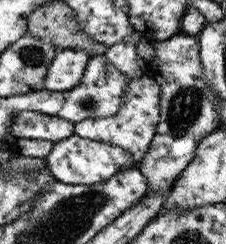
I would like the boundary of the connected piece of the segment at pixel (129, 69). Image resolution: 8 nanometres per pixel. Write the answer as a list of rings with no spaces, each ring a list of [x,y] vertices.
[[[130,33],[122,42],[107,47],[104,56],[112,61],[125,75],[140,77],[148,71],[145,61],[137,55],[136,44],[140,42],[138,33]]]

